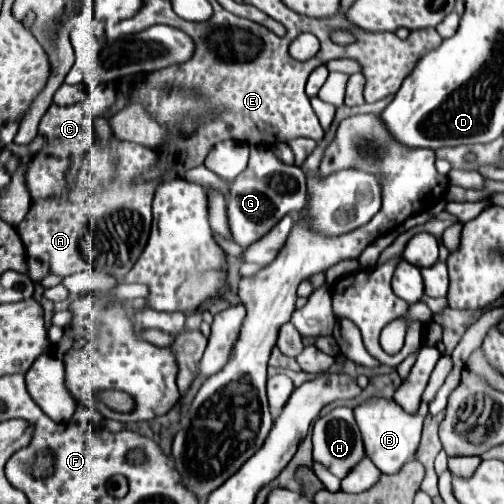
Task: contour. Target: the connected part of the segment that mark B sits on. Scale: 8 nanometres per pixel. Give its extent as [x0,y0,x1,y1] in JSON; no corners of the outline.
[354,398,428,474]

